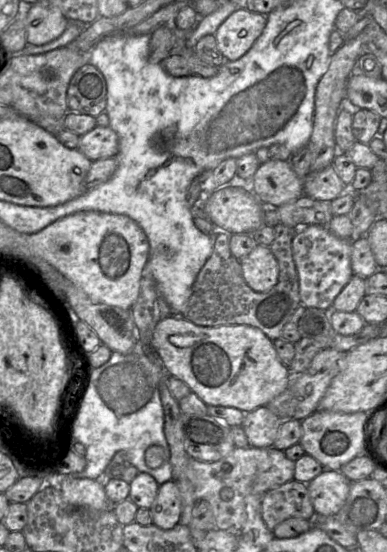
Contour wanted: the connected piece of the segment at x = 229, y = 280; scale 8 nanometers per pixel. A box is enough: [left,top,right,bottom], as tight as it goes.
[180,223,302,341]

